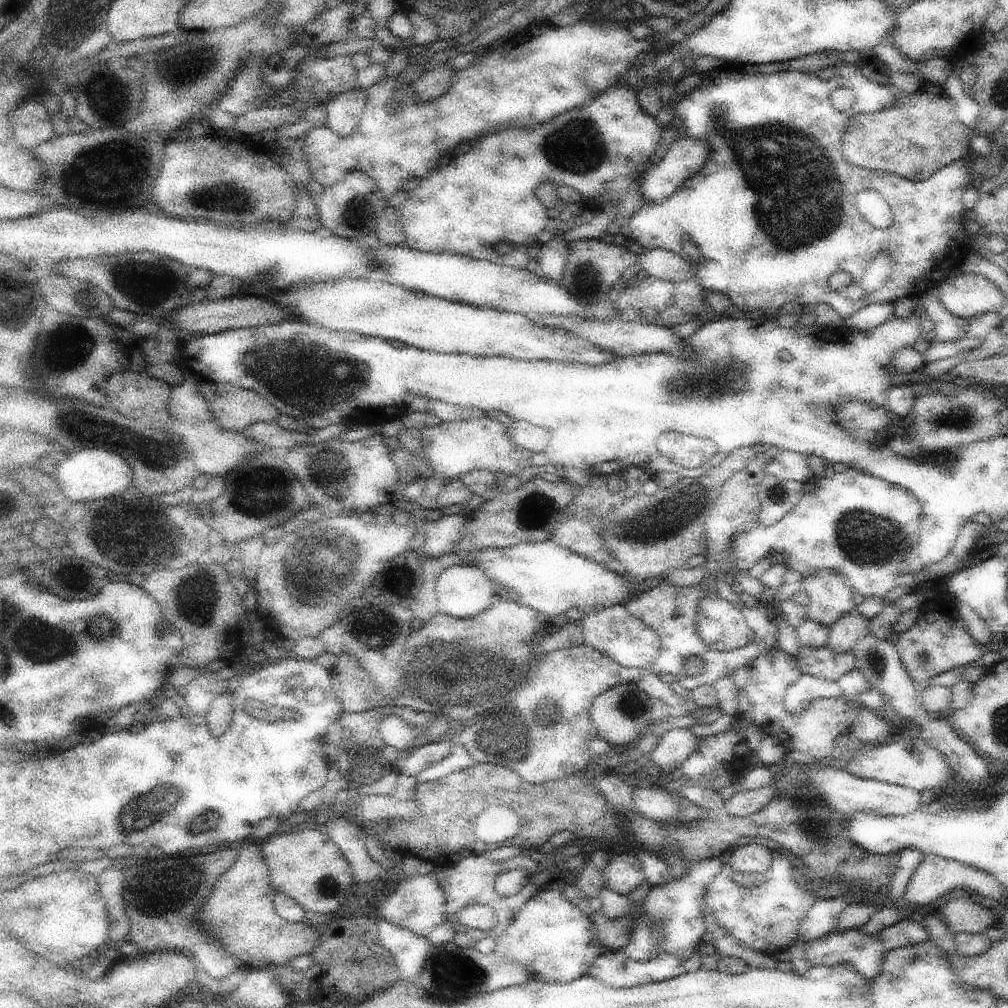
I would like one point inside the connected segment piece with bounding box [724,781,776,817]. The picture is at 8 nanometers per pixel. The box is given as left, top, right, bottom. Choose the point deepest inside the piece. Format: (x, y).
(742, 803)

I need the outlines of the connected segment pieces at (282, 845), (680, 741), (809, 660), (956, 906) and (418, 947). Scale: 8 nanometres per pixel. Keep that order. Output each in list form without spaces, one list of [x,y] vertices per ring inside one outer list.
[[[323,828],[270,836],[260,843],[260,847],[276,893],[289,896],[302,910],[324,916],[334,914],[340,908],[348,886],[354,881],[353,872],[338,845]]]
[[[670,729],[658,740],[650,758],[658,766],[660,773],[672,774],[697,749],[699,738],[694,736],[690,729]]]
[[[800,643],[794,658],[802,674],[808,673],[833,681],[839,681],[852,666],[850,652],[839,653],[830,645],[815,649]]]
[[[968,894],[949,898],[941,914],[954,933],[982,933],[997,924],[992,909],[975,902]]]
[[[384,919],[378,923],[377,933],[397,964],[398,981],[410,984],[420,978],[432,947],[428,937],[418,936]]]

